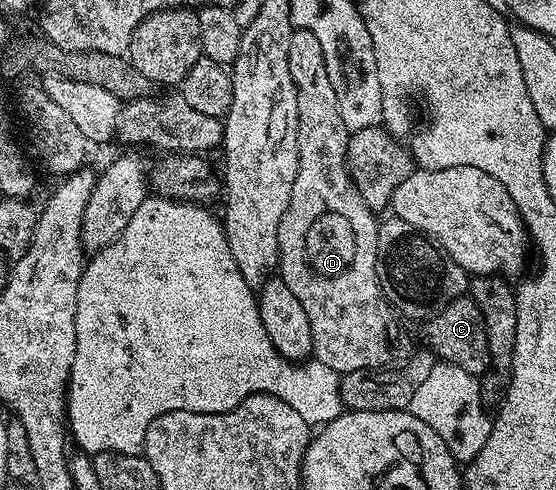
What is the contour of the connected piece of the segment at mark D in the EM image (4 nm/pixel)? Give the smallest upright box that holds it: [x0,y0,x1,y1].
[278,28,403,374]

